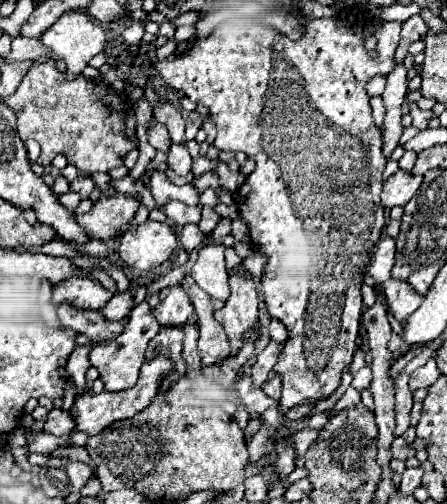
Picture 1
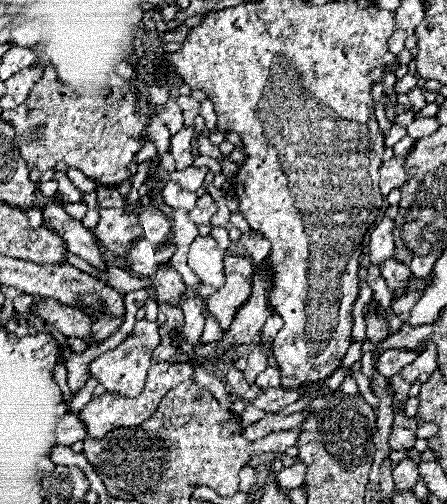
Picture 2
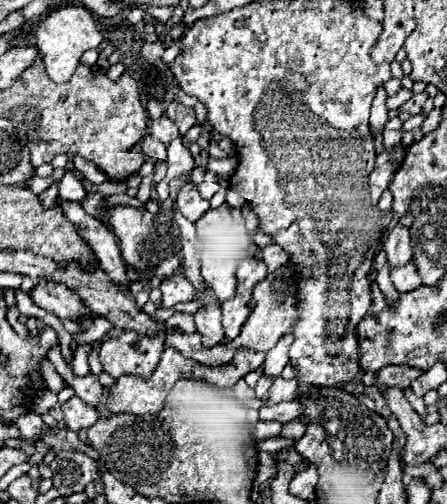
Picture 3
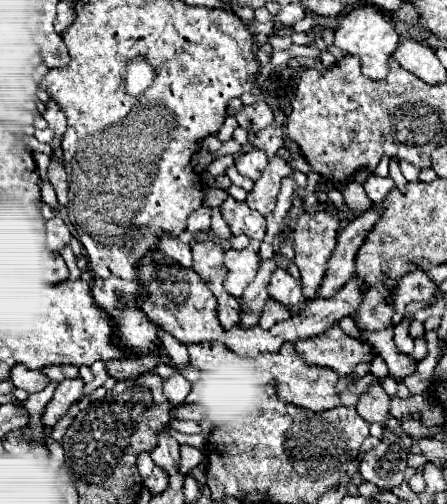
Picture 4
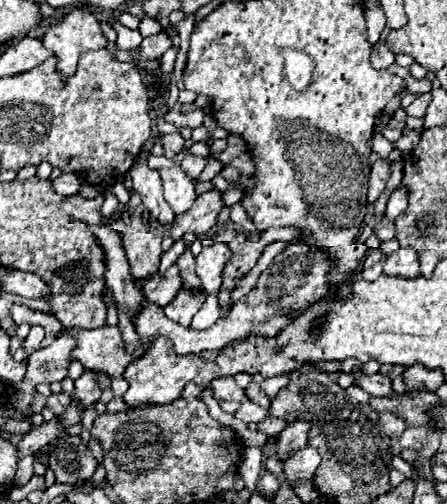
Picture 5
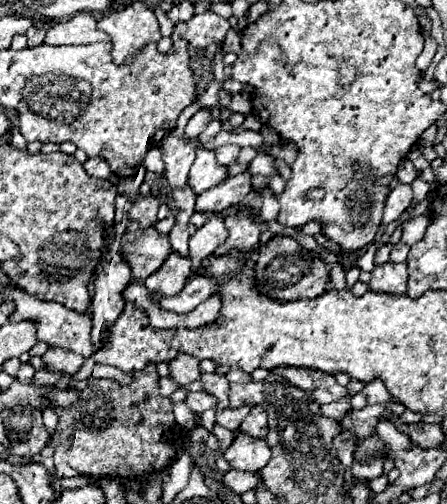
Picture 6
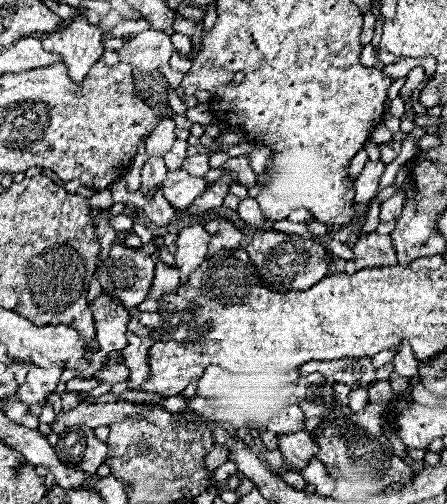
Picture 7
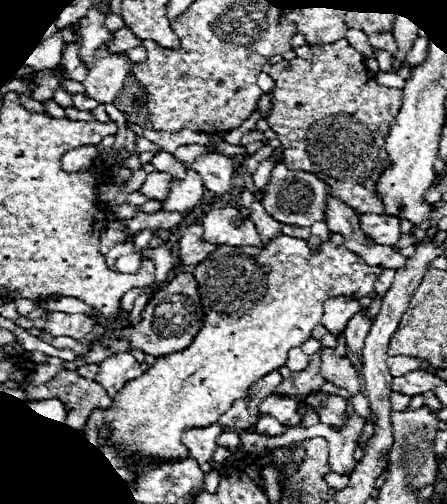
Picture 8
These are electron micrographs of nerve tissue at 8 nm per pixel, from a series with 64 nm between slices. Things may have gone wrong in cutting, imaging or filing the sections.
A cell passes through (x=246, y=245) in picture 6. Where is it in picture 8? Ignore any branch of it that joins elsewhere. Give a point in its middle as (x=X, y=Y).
(x=193, y=250)

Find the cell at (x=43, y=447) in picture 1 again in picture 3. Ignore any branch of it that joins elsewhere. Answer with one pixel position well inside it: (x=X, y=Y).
(x=31, y=427)

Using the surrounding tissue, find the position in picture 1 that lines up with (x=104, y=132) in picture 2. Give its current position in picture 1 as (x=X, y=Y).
(x=101, y=120)

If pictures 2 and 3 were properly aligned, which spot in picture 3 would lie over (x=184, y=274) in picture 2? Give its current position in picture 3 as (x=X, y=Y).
(x=197, y=288)

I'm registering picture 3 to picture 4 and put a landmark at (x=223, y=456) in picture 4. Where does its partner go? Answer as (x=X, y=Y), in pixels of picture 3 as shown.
(x=233, y=458)

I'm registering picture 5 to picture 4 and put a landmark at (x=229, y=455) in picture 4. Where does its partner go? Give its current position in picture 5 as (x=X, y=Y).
(x=225, y=455)

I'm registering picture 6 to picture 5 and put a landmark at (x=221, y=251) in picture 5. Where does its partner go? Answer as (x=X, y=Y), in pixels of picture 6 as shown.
(x=216, y=238)

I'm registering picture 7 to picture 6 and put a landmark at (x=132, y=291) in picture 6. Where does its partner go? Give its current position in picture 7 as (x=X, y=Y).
(x=130, y=321)

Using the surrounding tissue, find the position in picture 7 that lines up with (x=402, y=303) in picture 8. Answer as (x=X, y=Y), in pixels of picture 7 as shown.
(x=161, y=422)

